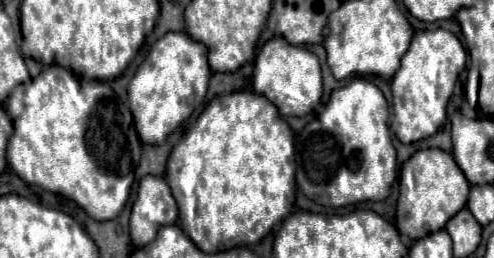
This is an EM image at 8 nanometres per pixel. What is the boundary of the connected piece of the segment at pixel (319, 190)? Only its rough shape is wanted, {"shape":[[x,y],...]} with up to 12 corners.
{"shape":[[335,90],[295,138],[321,206],[385,200],[398,173],[383,92]]}

